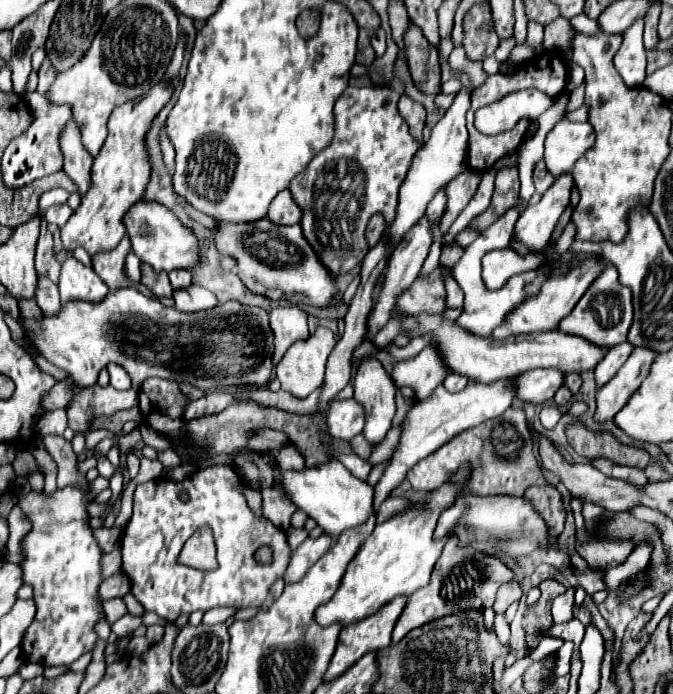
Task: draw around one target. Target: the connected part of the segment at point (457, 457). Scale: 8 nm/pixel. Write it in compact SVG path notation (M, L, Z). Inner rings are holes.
M519 406L509 408L501 418L493 418L477 428L469 428L461 434L457 434L453 440L449 440L445 446L441 446L437 452L423 458L419 464L415 464L407 480L415 490L431 492L439 488L443 482L451 478L451 474L463 464L471 462L473 466L473 494L507 494L507 496L523 496L523 492L537 484L549 484L543 478L543 472L539 468L537 456L533 452L533 438L527 428L525 412Z

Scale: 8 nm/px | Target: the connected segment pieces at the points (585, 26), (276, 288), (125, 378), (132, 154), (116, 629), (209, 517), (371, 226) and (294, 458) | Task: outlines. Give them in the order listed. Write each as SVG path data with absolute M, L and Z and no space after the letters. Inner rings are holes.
M585 14L575 16L570 20L570 22L576 30L585 34L602 33L601 30L599 30L599 25L597 24L597 21L588 18L587 16L585 16Z
M267 218L247 224L219 224L215 230L215 242L223 256L229 254L237 260L237 274L253 294L317 308L327 308L337 296L331 272L321 264L299 224L277 226Z
M109 364L109 384L115 390L129 390L131 388L129 374L121 366L117 366L117 364Z
M159 82L145 96L129 100L113 110L109 118L109 136L99 156L93 160L91 188L81 198L81 206L73 212L69 222L61 228L61 240L67 252L73 252L77 246L83 246L89 256L93 256L97 252L113 250L125 236L123 216L129 212L131 204L137 204L145 198L145 186L151 176L151 162L145 138L151 130L155 116L171 100L173 90L173 82Z
M125 614L125 616L121 616L121 620L117 620L117 622L111 624L111 632L117 634L117 636L125 636L125 634L129 634L129 632L135 630L135 624L141 626L141 618L133 618L133 616Z
M215 466L197 470L183 482L157 478L135 488L133 516L121 538L121 570L131 582L131 594L145 610L155 612L167 622L175 622L181 614L195 610L207 612L215 606L235 606L241 610L265 602L269 586L287 568L291 548L283 530L273 528L273 524L263 524L249 510L245 496L239 492L239 484L241 480L233 466ZM181 492L189 496L187 502L179 498ZM203 524L211 526L215 536L219 562L215 572L201 572L179 562L183 544ZM261 546L273 552L269 564L255 560L255 552Z
M375 214L375 216L369 220L367 230L365 230L365 238L367 238L369 248L373 248L373 244L377 244L377 240L381 240L383 228L385 228L385 220L383 220L383 216L381 216L381 214Z
M289 444L281 450L275 450L273 458L275 458L277 464L281 464L283 470L301 470L301 468L305 468L305 460L293 444Z

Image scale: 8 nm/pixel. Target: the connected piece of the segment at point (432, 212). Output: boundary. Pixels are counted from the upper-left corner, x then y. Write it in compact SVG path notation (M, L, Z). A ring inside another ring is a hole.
M441 188L441 190L433 196L431 204L427 206L427 218L433 220L433 222L437 222L443 212L445 212L445 188Z

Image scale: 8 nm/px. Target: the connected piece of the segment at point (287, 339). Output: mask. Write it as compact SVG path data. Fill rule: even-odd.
M275 308L271 312L271 330L275 336L275 350L273 350L273 366L283 358L287 348L295 344L297 340L307 340L309 330L307 330L307 314L297 308Z

